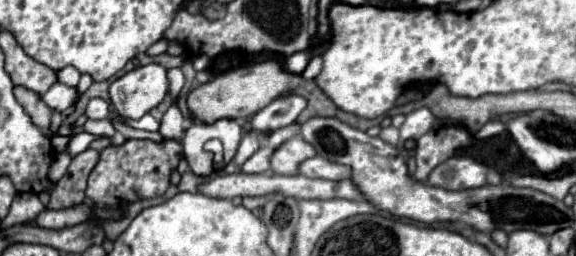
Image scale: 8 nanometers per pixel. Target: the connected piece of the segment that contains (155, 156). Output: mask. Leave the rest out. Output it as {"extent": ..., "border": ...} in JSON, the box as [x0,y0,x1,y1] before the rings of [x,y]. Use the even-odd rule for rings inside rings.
{"extent":[85,140,181,208],"border":[[[125,140],[119,146],[107,146],[93,172],[89,174],[89,184],[85,196],[99,206],[119,208],[145,198],[159,198],[171,186],[171,174],[177,170],[181,160],[179,140]]]}

